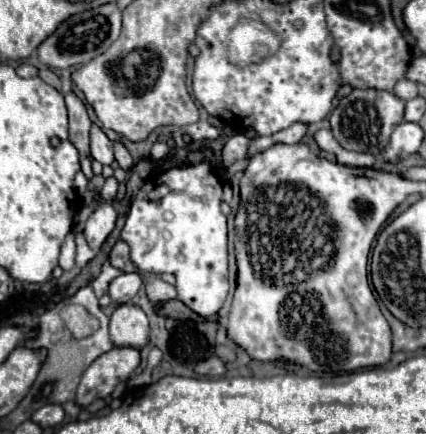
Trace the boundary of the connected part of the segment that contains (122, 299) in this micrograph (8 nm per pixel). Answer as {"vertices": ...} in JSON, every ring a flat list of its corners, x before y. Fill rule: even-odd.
{"vertices":[[123,273,123,275,119,275,109,285,111,303,115,303,115,305,129,303,133,299,133,295,139,291,139,287,141,287,141,277,137,273]]}

